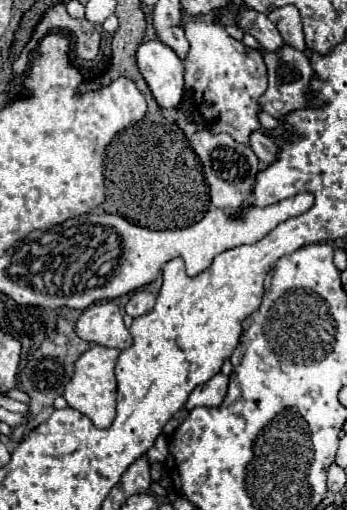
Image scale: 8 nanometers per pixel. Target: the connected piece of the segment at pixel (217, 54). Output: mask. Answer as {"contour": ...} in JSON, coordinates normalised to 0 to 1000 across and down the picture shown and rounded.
{"contour":[[[542,41],[530,49],[536,76],[548,80],[548,104],[536,127],[536,175],[588,175],[582,202],[571,202],[582,225],[605,241],[605,257],[657,261],[674,276],[715,284],[720,257],[744,249],[744,190],[772,171],[767,127],[755,124],[755,100],[726,100],[703,84],[674,80],[634,45],[611,41]]]}

